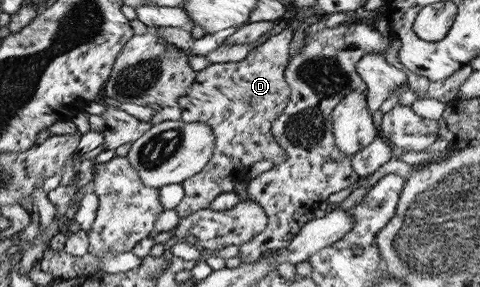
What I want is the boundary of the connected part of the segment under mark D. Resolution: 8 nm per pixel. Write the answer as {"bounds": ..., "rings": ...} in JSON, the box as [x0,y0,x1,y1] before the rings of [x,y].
{"bounds":[175,29,293,219],"rings":[[[285,29],[255,47],[243,61],[209,64],[197,73],[185,97],[179,97],[182,119],[205,122],[215,136],[215,149],[209,164],[182,183],[185,197],[175,208],[180,219],[207,208],[219,193],[233,192],[235,183],[245,178],[253,163],[267,159],[277,167],[285,161],[287,154],[274,138],[271,126],[290,99],[284,73],[293,55],[292,37],[291,29]]]}

